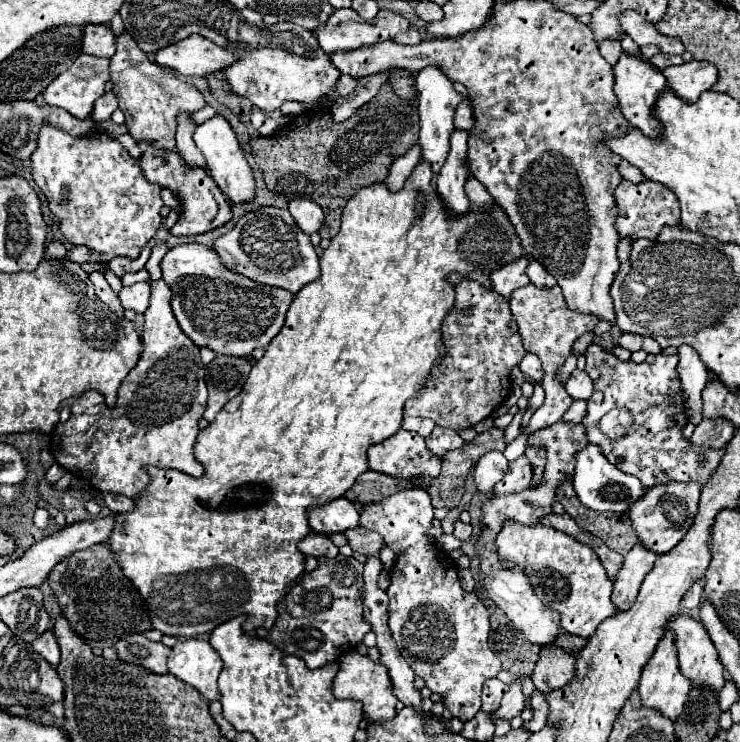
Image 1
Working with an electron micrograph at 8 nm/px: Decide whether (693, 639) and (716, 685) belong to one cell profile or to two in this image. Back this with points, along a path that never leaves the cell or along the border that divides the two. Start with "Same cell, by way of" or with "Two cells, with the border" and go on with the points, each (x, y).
Same cell, by way of (709, 658)

